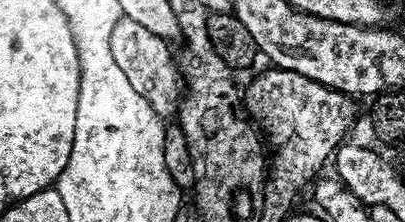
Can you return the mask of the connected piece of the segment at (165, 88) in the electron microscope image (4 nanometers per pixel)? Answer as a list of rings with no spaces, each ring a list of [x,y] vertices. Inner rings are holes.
[[[121,18],[114,25],[114,33],[110,35],[110,49],[114,53],[114,62],[122,68],[122,73],[130,80],[130,86],[150,101],[150,109],[162,117],[175,116],[180,109],[180,101],[186,90],[178,66],[177,56],[172,56],[169,40],[158,37],[158,33],[150,33],[138,21]]]

